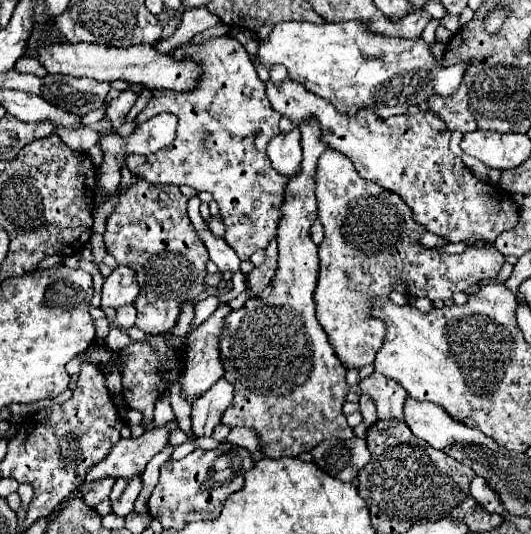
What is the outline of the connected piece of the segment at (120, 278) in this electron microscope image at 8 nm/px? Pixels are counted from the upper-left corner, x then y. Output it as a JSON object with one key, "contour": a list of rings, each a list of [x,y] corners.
{"contour":[[[118,265],[106,279],[102,289],[102,307],[122,307],[128,303],[134,303],[138,295],[138,283],[136,273],[126,267]]]}

